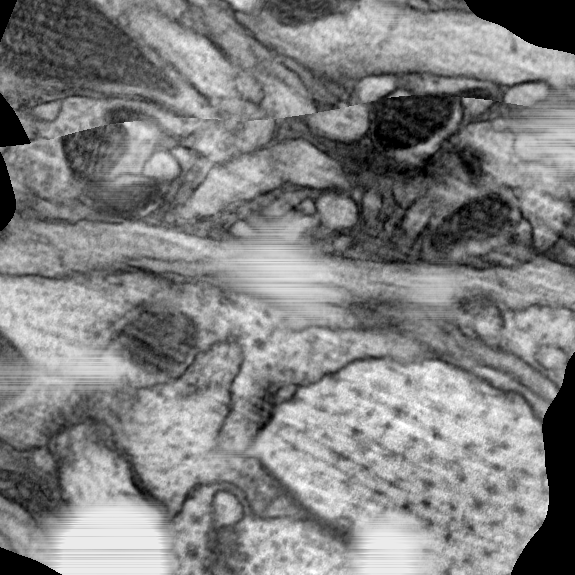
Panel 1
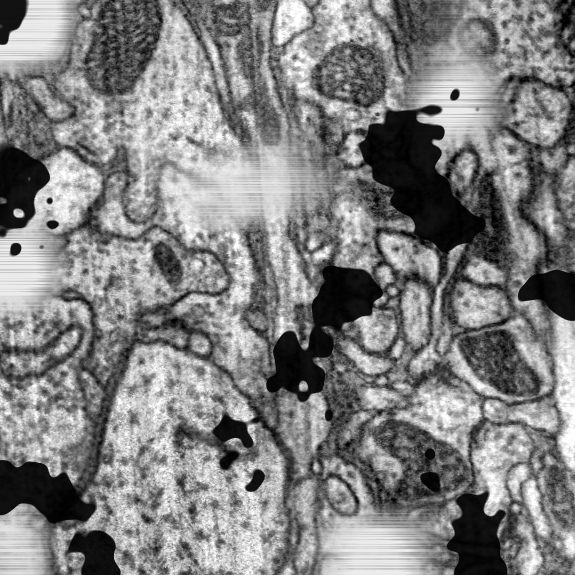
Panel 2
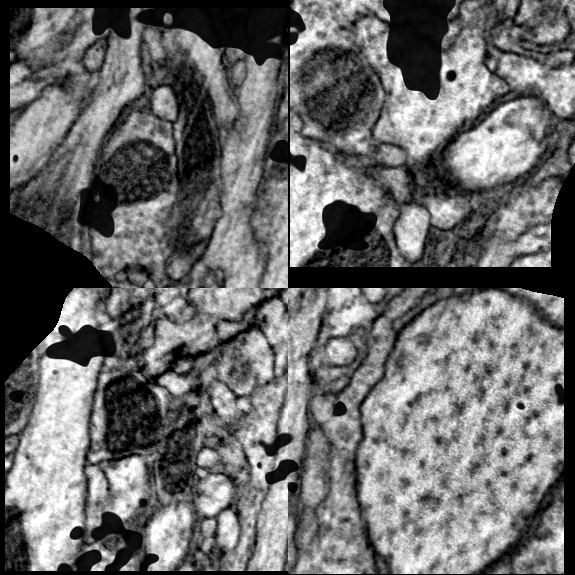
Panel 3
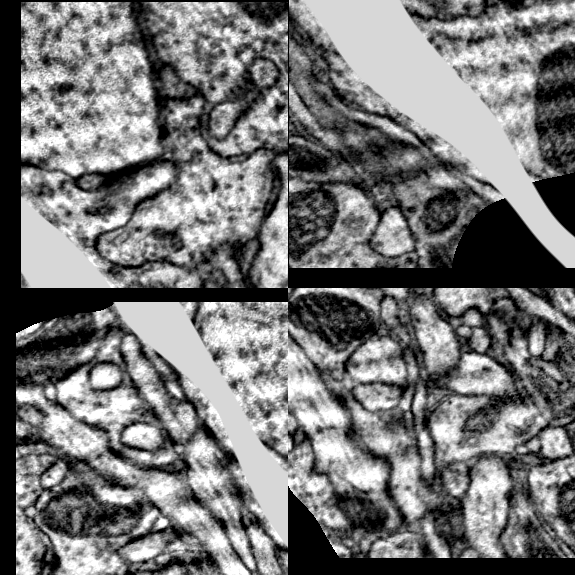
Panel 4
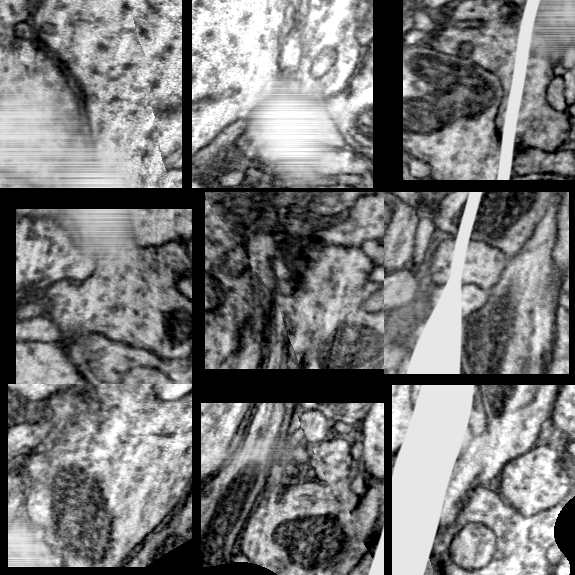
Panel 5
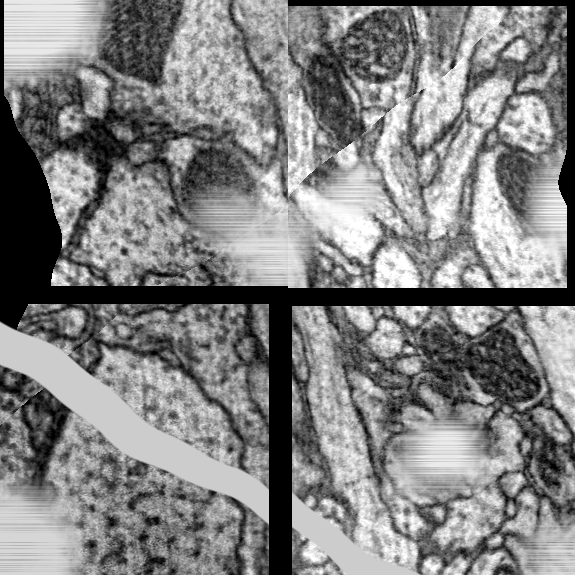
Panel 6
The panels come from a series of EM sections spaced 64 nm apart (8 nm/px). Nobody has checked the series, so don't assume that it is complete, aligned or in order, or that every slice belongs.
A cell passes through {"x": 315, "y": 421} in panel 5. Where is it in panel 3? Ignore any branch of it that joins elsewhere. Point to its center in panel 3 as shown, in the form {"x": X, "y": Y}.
{"x": 164, "y": 103}

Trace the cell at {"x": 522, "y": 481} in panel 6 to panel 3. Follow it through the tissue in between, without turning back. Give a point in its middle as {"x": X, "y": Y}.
{"x": 180, "y": 311}

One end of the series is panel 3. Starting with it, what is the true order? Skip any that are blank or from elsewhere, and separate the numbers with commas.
3, 6, 1, 4, 2, 5

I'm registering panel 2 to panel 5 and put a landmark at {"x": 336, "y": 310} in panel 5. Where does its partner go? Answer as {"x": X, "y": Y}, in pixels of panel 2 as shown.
{"x": 359, "y": 234}

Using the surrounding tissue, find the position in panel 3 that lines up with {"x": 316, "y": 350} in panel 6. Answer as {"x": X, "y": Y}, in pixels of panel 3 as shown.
{"x": 283, "y": 516}

